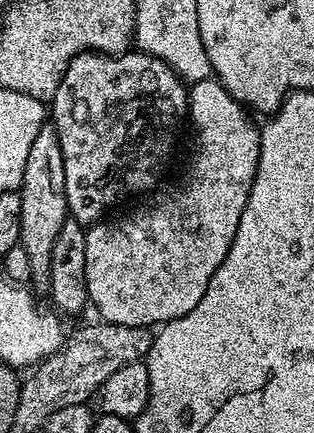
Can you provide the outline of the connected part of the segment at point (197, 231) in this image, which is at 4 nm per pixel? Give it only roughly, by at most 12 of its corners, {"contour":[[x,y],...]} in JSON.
{"contour":[[189,86],[186,182],[86,229],[103,322],[188,315],[224,263],[262,138]]}

